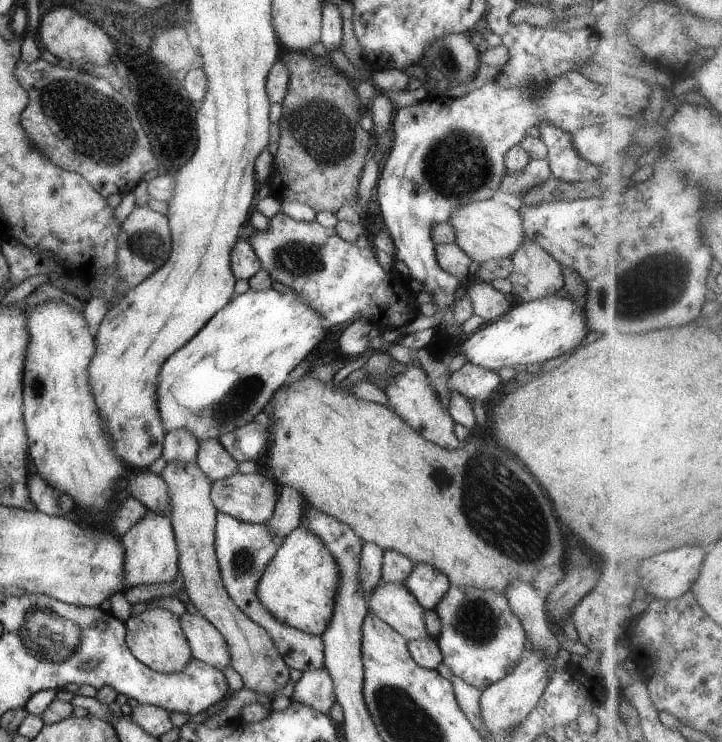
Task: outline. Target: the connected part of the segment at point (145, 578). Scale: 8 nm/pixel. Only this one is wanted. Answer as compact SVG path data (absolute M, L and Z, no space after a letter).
M148 511L141 521L119 537L124 547L125 588L172 583L178 577L179 550L169 517Z

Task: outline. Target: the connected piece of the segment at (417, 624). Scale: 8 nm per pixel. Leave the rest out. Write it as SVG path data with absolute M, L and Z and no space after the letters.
M382 581L366 600L368 611L407 640L432 638L424 623L424 608L404 584Z

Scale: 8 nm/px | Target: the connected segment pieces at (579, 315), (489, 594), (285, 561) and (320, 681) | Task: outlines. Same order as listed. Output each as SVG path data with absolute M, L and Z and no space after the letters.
M550 296L518 304L502 315L499 320L486 323L477 332L461 341L460 353L466 362L492 372L515 366L544 364L562 354L572 352L587 340L593 338L588 332L582 304L570 296Z
M451 585L442 596L442 600L436 604L434 611L438 614L442 626L436 640L443 656L443 663L454 676L462 678L466 684L484 690L488 688L488 685L508 676L508 673L516 668L518 662L526 654L526 632L520 620L510 609L504 593L473 587L467 590Z
M300 523L287 534L265 568L257 584L260 602L280 622L309 635L318 635L326 630L332 620L340 573L336 559L325 547L322 539L306 525Z
M325 668L308 671L295 682L290 699L328 714L335 702L333 690L332 677Z

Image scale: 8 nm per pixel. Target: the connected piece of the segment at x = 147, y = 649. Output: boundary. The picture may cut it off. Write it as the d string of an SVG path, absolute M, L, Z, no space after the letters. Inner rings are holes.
M155 608L153 610L145 610L137 616L130 616L125 622L127 628L126 644L130 652L144 666L151 668L159 673L179 673L193 659L193 654L186 640L184 631L182 630L179 616L170 611ZM139 624L146 624L144 628L138 632Z

